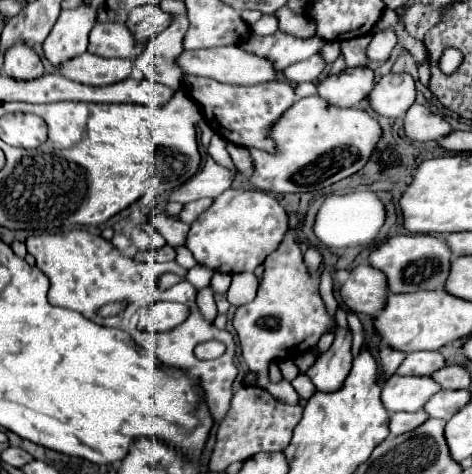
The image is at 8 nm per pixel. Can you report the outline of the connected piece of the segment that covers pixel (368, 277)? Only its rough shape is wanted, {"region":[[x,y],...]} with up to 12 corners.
{"region":[[353,267],[339,297],[347,311],[375,315],[385,305],[385,275]]}

